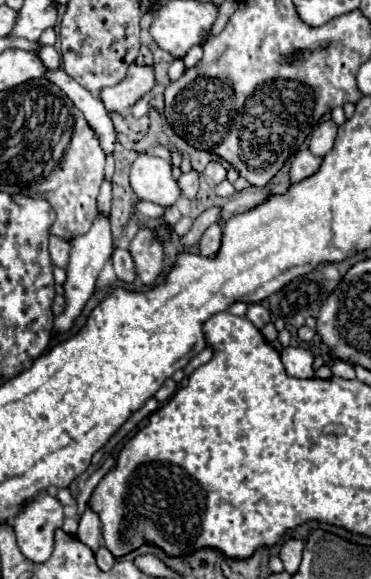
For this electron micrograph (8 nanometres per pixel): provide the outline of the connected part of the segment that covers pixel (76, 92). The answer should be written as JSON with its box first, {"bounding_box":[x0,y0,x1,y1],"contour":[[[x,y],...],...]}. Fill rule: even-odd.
{"bounding_box":[46,69,114,153],"contour":[[[56,69],[56,71],[46,71],[46,77],[56,83],[68,97],[70,101],[84,113],[86,121],[90,123],[90,127],[100,135],[100,145],[106,153],[114,151],[114,127],[112,121],[102,105],[102,101],[98,97],[94,97],[90,91],[86,91],[84,87],[80,87],[74,79],[70,79],[64,69]]]}

